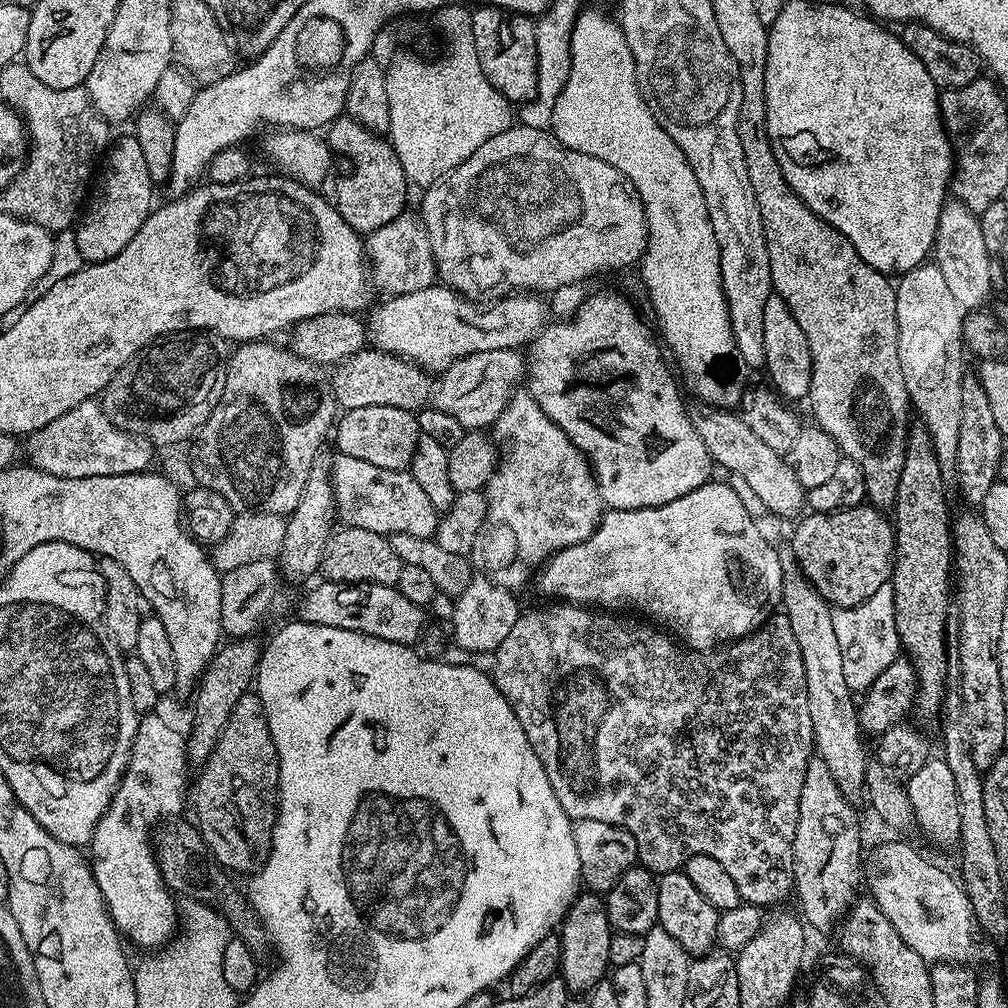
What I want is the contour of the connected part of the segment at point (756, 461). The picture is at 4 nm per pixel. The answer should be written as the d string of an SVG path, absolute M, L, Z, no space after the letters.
M703 402L693 405L688 408L688 417L698 434L703 451L709 457L712 455L726 471L733 472L760 499L762 507L769 508L776 516L799 517L806 508L806 490L802 482L798 482L798 474L794 474L787 459L770 450L770 446L762 446L758 434L750 430L747 419L740 417L739 420L735 411Z

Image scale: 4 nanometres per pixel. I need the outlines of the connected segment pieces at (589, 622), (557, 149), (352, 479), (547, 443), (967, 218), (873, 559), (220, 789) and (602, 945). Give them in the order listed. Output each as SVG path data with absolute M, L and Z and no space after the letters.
M548 602L545 608L521 611L518 622L514 622L510 634L506 634L506 642L496 648L491 661L492 681L498 686L502 698L510 702L518 722L522 722L522 730L526 730L526 738L530 738L530 746L534 746L534 754L538 754L538 762L542 762L546 778L550 778L550 786L554 786L554 798L558 798L562 810L566 810L568 819L573 822L593 820L625 828L636 839L639 863L654 874L683 869L690 858L706 854L710 858L718 858L718 862L726 866L726 874L734 878L741 901L765 906L791 897L794 892L792 843L798 826L798 802L802 798L806 766L814 756L814 741L810 702L806 694L806 670L802 666L802 650L794 639L790 618L773 614L757 632L729 643L723 650L693 654L651 623L639 619L623 620L620 616L623 615L567 602Z
M523 126L506 129L502 134L490 138L490 142L478 146L478 150L474 150L474 154L470 154L470 158L466 158L462 166L432 185L423 196L424 201L420 204L418 215L432 243L432 257L436 260L439 283L470 300L479 301L480 296L499 298L509 295L513 290L520 294L556 292L567 284L576 284L587 276L596 276L599 272L610 271L611 268L628 268L632 263L633 267L648 247L648 223L644 217L644 203L640 201L636 187L617 168L610 166L610 162L602 162L602 158L594 158L590 154L582 154L578 150L562 146L548 130L534 130Z
M337 455L332 460L332 489L336 499L336 515L341 525L365 528L380 536L414 534L414 538L435 537L438 513L426 498L422 486L414 482L411 471L382 470L358 458Z
M518 390L512 395L506 410L496 419L494 443L498 449L498 463L495 474L488 480L487 496L502 496L504 490L502 486L528 486L522 490L530 490L530 506L536 508L538 512L536 524L538 526L546 524L546 528L552 528L552 546L558 546L558 552L594 534L606 505L600 496L589 461L585 460L578 449L572 445L570 438L566 438L564 431L553 420L546 418L542 406L534 402L531 392Z
M955 198L949 199L940 211L936 227L934 263L942 270L950 294L958 298L961 308L980 310L985 307L988 295L994 292L990 282L990 262L993 257L986 250L986 238L982 238L982 226L977 213L971 212L966 205Z
M861 506L841 512L812 512L799 521L801 524L790 541L791 550L804 577L829 605L836 608L858 606L866 602L878 586L891 581L896 533L893 521L884 515L875 506Z
M249 690L249 692L242 698L238 698L238 702L234 705L234 710L230 710L230 716L226 718L226 724L224 728L220 729L220 737L218 742L214 746L214 750L210 754L210 758L203 761L202 767L204 768L200 772L200 777L195 777L194 791L190 796L190 808L196 811L196 817L194 817L194 823L197 830L202 834L204 844L208 848L211 859L222 864L224 867L229 868L232 872L248 872L247 874L255 873L256 869L261 868L266 862L266 858L270 854L272 849L272 831L276 825L276 809L280 807L280 763L278 762L278 754L276 753L276 747L274 746L274 738L270 734L270 726L268 725L268 719L266 718L266 710L262 706L260 697L256 695L255 691Z
M596 894L577 895L575 902L568 907L568 913L564 916L558 928L560 938L560 970L558 976L559 979L563 980L569 993L587 994L591 992L593 986L599 980L605 979L609 975L608 959L610 958L610 938L613 931L612 925L608 923L608 911L604 909L604 900Z

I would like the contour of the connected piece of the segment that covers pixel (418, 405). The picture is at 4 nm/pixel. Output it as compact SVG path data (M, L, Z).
M363 350L335 365L330 383L332 395L341 409L362 406L396 406L398 410L416 412L425 407L434 396L434 380L423 368L411 360L392 356L379 350Z

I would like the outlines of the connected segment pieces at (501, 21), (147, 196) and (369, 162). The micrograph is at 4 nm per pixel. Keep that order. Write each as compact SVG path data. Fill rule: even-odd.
M491 6L473 7L471 14L472 37L474 46L478 50L478 62L482 62L484 76L513 105L527 104L536 96L536 87L538 86L536 25L533 17Z
M128 134L115 144L116 141L107 149L99 165L98 179L74 228L78 250L86 262L109 260L122 254L122 250L126 250L126 242L130 242L130 238L138 234L149 212L154 208L154 185L150 178L150 170L146 170L146 161L142 158L142 150L135 135Z
M342 114L328 125L326 143L335 155L337 152L345 156L353 164L353 168L336 184L334 207L337 216L341 216L356 232L367 234L405 215L404 203L408 200L410 185L402 170L402 162L398 162L398 154L383 135L368 131L353 116Z

